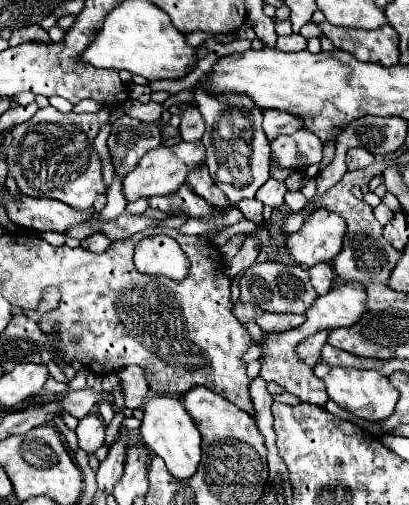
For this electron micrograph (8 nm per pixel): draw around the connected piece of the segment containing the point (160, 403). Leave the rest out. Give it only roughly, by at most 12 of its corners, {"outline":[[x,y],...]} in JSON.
{"outline":[[181,402],[143,406],[143,442],[177,480],[201,462],[201,436]]}

